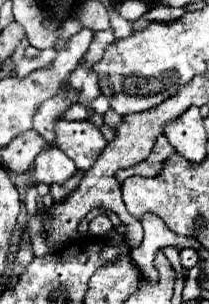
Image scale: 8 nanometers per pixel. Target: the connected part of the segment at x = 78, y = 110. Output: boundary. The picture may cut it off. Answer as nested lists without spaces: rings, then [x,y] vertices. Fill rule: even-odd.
[[[73,103],[73,105],[65,111],[65,115],[63,115],[63,117],[65,117],[65,119],[71,119],[71,121],[75,121],[75,119],[83,121],[83,119],[89,119],[89,113],[87,113],[87,109],[85,109],[83,105]]]

